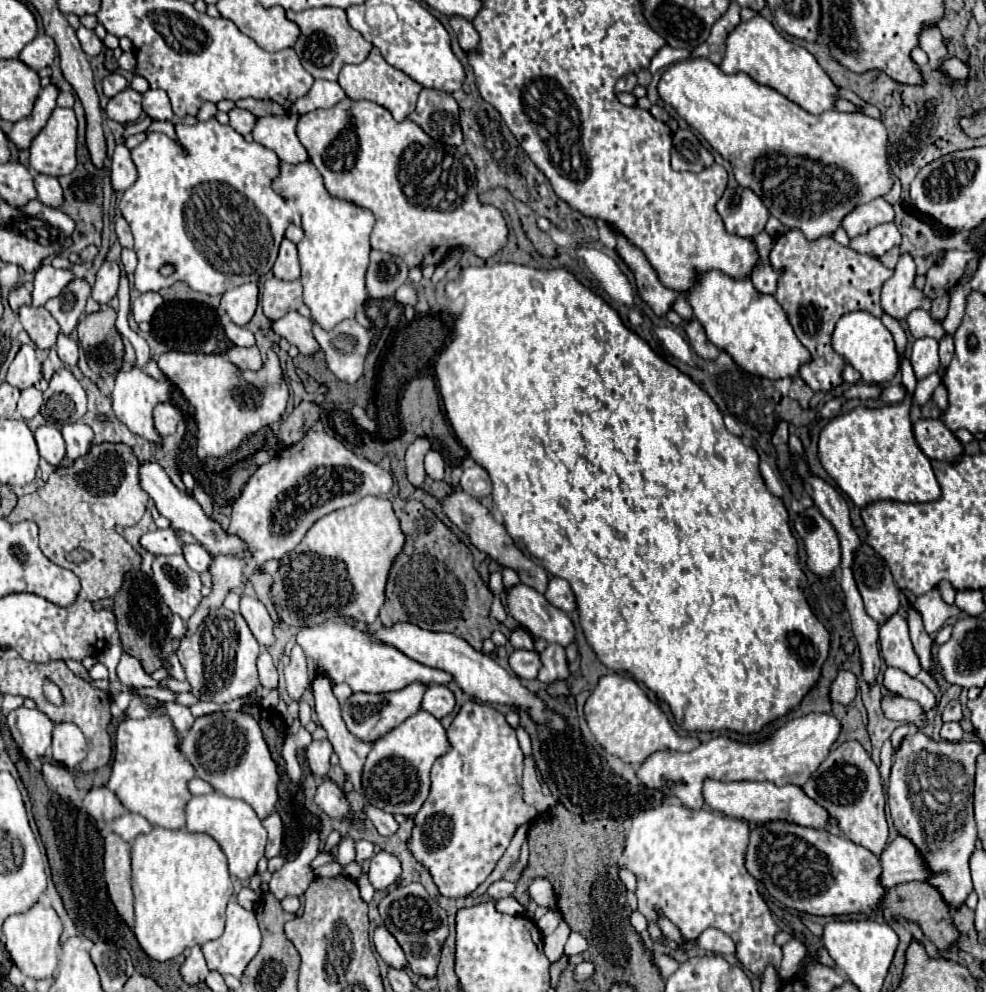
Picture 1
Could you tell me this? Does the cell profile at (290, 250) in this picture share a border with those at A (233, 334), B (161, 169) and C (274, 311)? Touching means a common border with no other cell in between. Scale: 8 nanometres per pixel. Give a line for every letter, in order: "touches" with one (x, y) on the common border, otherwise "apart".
A: apart
B: touches (276, 256)
C: touches (283, 279)

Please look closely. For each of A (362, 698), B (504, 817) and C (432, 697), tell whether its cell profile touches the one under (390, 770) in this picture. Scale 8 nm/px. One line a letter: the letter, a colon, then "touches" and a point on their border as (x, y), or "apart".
A: touches (395, 727)
B: touches (430, 772)
C: touches (431, 714)

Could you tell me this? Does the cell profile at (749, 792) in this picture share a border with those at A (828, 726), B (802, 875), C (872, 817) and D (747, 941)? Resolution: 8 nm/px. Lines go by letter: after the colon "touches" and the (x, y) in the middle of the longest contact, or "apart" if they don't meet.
A: touches (743, 781)
B: touches (788, 823)
C: touches (818, 803)
D: touches (734, 817)

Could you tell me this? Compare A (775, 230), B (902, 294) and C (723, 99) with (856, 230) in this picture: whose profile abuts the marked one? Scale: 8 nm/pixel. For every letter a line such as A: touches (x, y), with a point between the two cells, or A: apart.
A: apart
B: apart
C: touches (858, 206)

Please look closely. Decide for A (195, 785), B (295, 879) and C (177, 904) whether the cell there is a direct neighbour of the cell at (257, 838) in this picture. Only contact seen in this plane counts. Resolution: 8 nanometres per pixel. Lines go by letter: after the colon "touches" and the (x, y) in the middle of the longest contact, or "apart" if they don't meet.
A: touches (203, 793)
B: apart
C: touches (218, 845)

